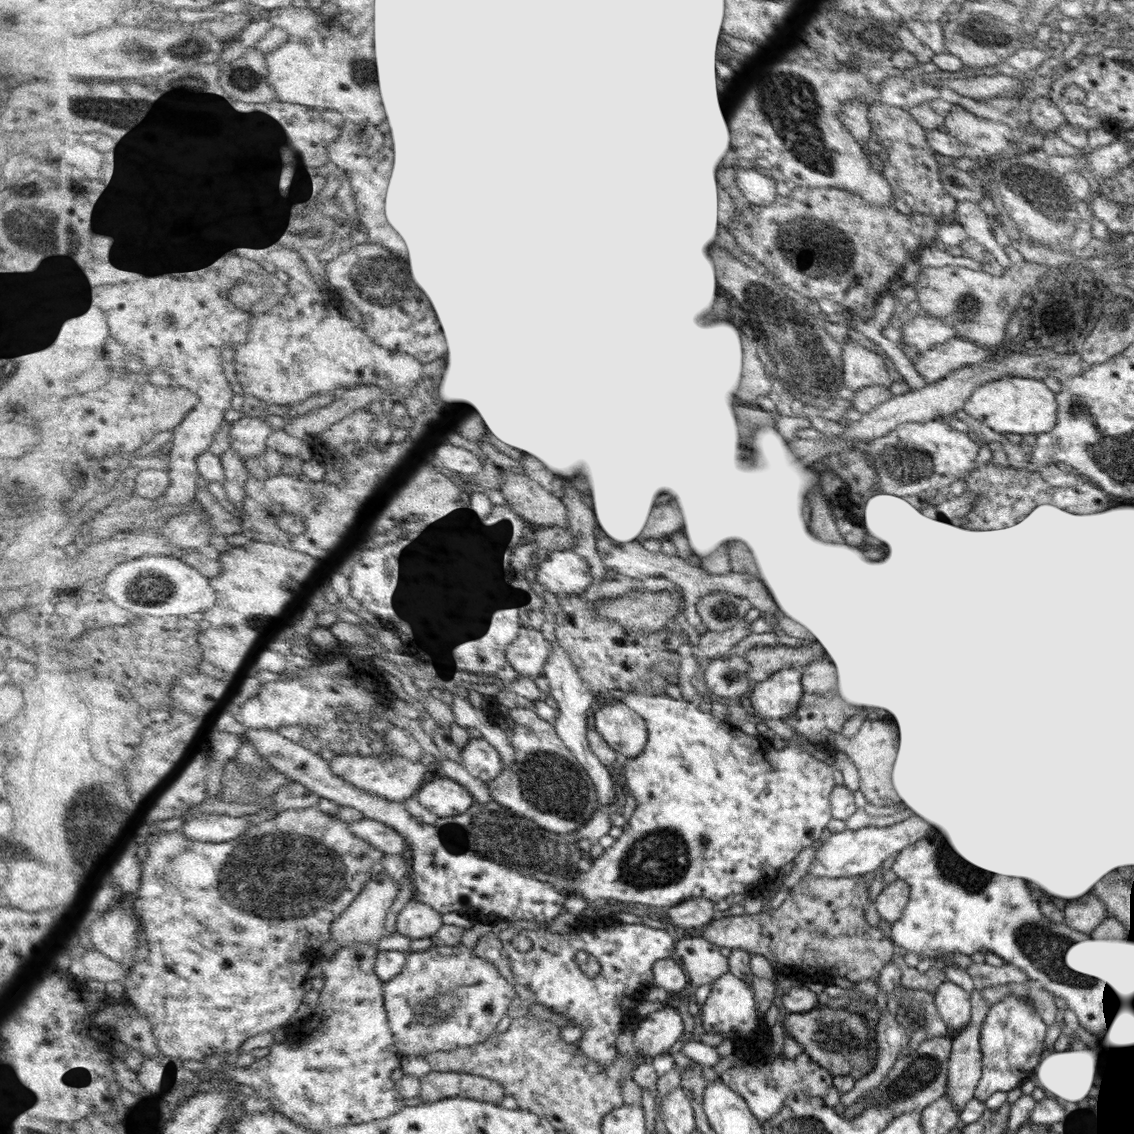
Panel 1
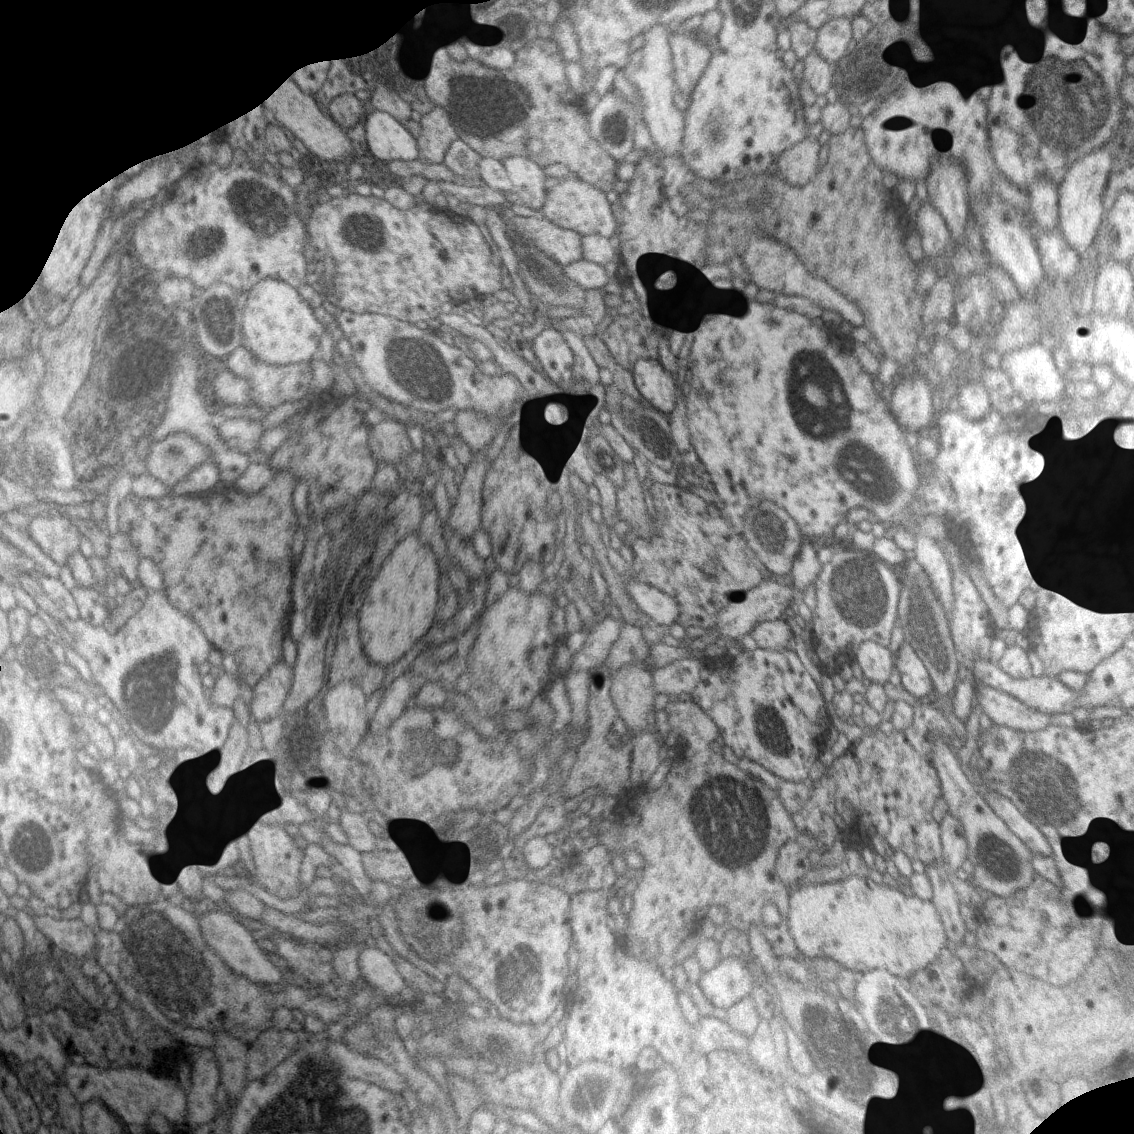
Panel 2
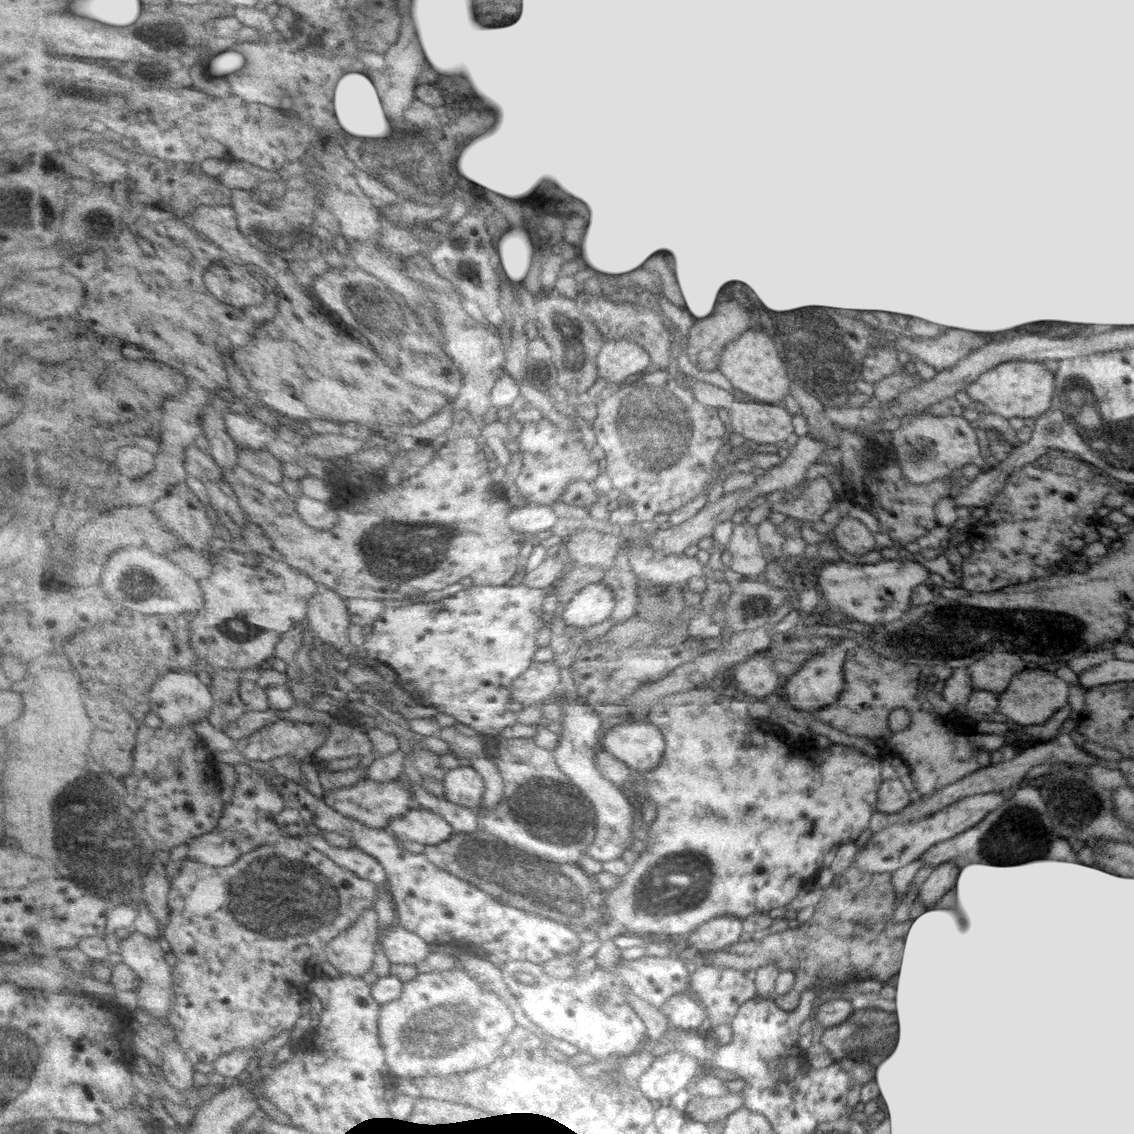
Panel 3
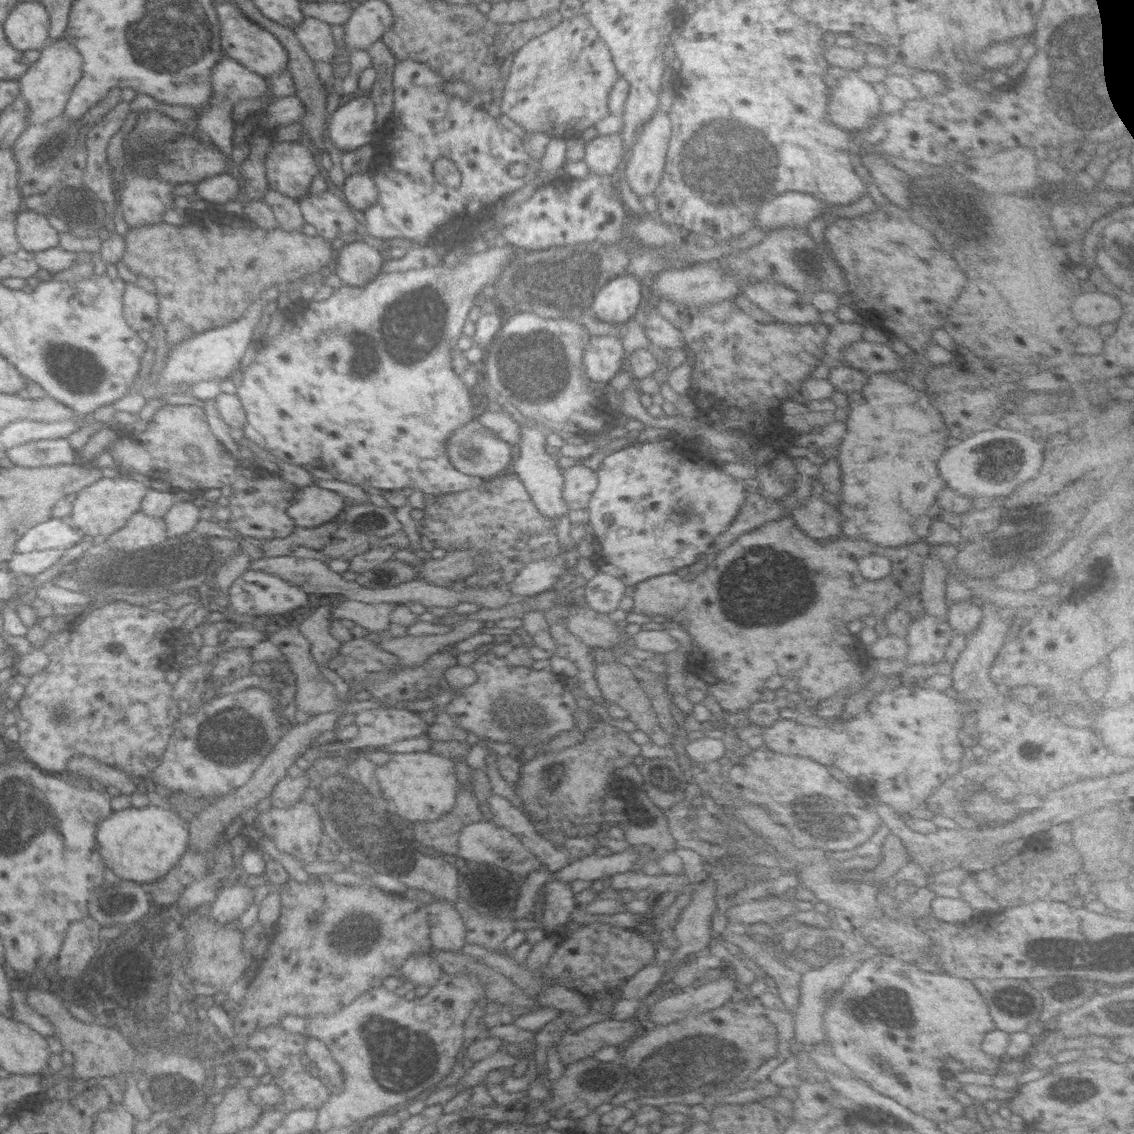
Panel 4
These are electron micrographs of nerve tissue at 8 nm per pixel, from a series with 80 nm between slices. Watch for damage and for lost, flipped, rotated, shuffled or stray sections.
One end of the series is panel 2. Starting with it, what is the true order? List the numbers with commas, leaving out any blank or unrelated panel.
2, 4, 1, 3

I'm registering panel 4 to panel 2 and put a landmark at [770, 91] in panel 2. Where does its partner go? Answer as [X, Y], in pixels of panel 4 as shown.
[64, 311]

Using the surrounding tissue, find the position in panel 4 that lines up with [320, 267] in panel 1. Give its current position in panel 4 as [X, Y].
[891, 824]

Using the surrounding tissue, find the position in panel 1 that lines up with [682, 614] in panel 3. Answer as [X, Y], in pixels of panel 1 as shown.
[652, 608]

